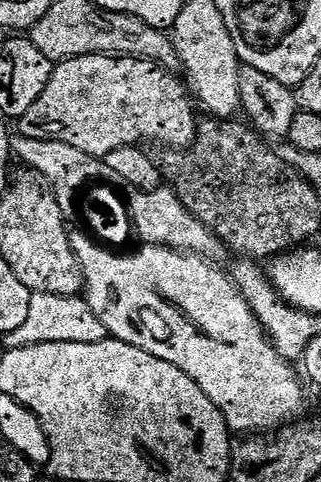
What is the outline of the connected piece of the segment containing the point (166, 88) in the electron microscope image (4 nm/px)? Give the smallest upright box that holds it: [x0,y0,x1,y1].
[18,56,197,158]

